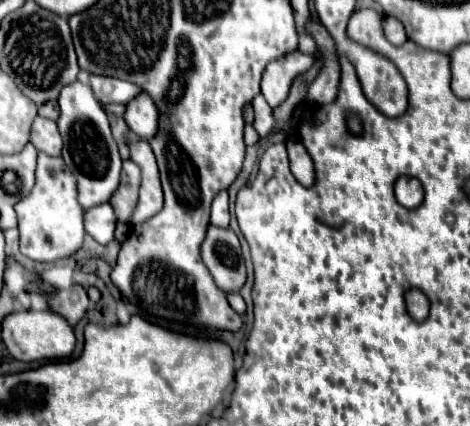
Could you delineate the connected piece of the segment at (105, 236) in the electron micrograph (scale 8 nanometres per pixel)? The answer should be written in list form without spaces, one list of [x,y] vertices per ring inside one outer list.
[[[108,202],[94,206],[94,208],[86,210],[86,214],[84,214],[86,232],[100,244],[110,244],[114,240],[116,224],[118,224],[118,218]]]

